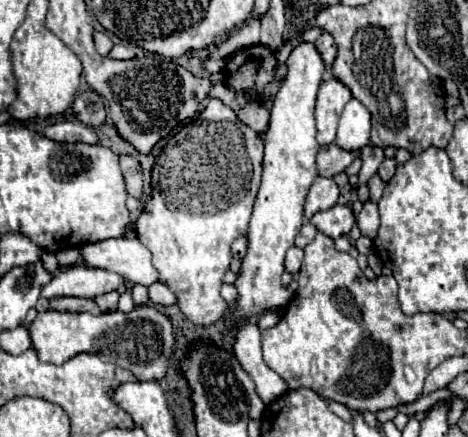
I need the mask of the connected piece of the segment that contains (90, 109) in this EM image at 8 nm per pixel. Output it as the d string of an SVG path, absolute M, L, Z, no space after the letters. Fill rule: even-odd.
M84 91L74 99L74 115L78 121L90 127L102 127L106 123L106 107L96 91Z

